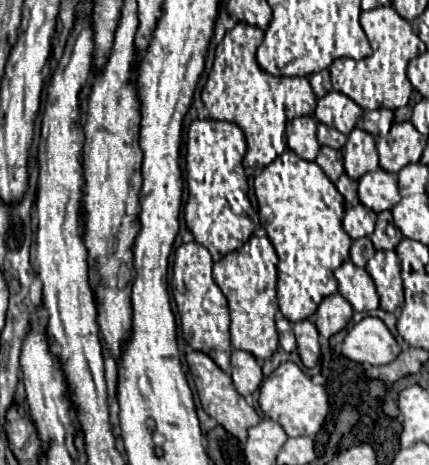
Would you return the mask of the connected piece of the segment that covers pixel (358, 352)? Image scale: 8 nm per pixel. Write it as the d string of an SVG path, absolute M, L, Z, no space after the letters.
M366 316L348 330L348 334L344 338L344 344L342 344L342 354L346 358L354 360L354 362L360 362L360 364L368 362L372 366L382 366L382 364L390 364L400 354L400 346L398 346L392 332L386 328L386 324L380 318Z

